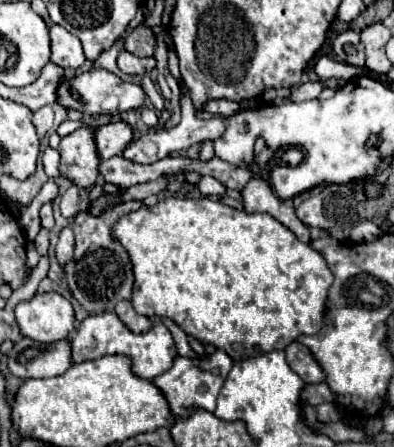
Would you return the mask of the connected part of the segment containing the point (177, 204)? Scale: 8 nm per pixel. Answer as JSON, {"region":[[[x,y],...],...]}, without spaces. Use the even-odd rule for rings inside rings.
{"region":[[[164,197],[156,205],[148,207],[142,205],[140,209],[124,215],[118,219],[118,223],[112,227],[112,237],[126,249],[132,271],[134,271],[134,289],[132,289],[132,305],[138,315],[146,317],[168,317],[172,319],[178,327],[184,329],[186,335],[198,339],[202,345],[214,345],[216,349],[226,351],[234,363],[248,359],[248,357],[258,357],[262,353],[270,353],[276,349],[284,349],[288,343],[296,341],[298,335],[316,335],[322,329],[322,319],[324,319],[324,303],[326,303],[326,293],[328,287],[332,285],[334,277],[322,259],[318,251],[314,251],[308,243],[302,243],[296,239],[296,235],[286,229],[282,223],[278,223],[274,217],[266,213],[246,213],[238,211],[234,207],[228,207],[216,199],[210,197],[200,197],[200,199],[180,199],[180,197]]]}

